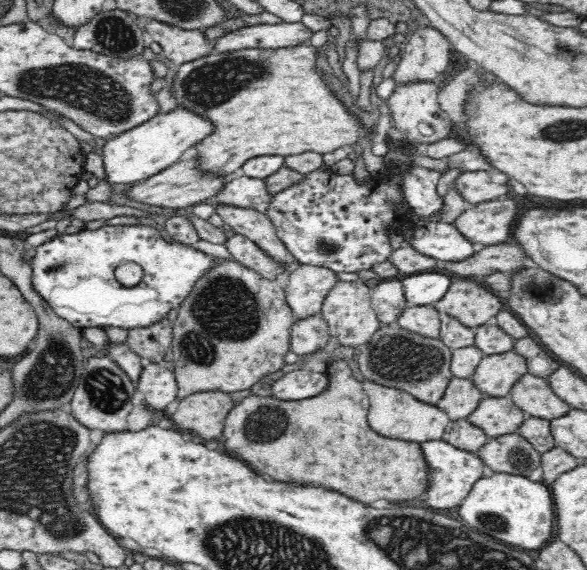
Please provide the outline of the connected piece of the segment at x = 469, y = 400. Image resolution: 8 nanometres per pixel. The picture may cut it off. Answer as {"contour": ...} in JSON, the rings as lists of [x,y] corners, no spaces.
{"contour":[[[453,376],[444,396],[436,403],[436,406],[447,412],[451,420],[463,419],[477,409],[483,398],[482,391],[479,391],[472,378],[461,379]]]}

